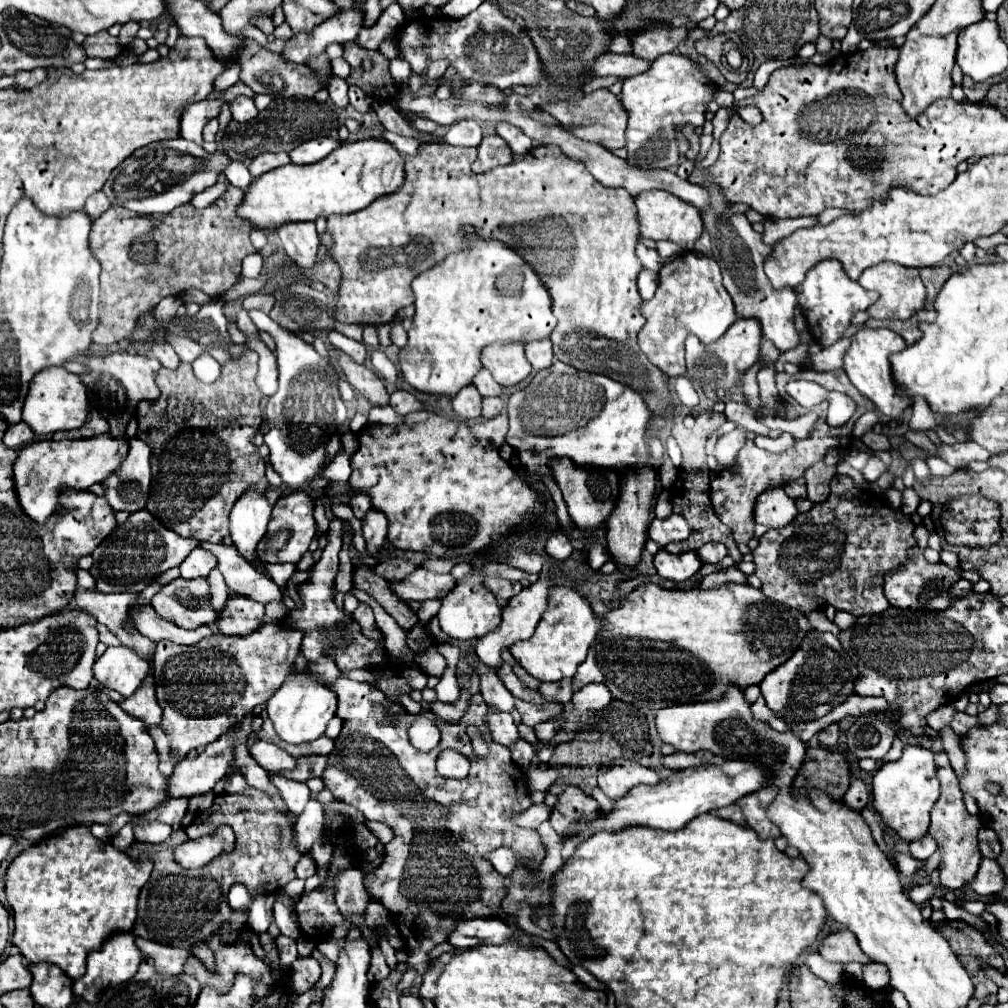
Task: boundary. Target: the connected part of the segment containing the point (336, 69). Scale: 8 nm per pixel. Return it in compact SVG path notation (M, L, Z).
M343 57L332 60L331 67L332 72L342 79L346 79L351 73L351 67Z

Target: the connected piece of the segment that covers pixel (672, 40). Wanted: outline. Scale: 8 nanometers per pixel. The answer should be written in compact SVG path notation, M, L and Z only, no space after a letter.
M694 24L682 26L682 28L670 28L670 26L650 26L648 32L632 36L632 48L634 54L638 54L644 60L654 60L666 52L672 52L680 42L686 40L688 30L694 28Z

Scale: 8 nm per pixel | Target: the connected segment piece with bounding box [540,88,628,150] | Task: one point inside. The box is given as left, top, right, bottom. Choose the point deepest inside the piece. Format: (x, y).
(599, 117)

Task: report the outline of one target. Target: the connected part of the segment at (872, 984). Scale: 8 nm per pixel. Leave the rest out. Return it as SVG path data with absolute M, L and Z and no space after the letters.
M868 962L864 966L862 980L870 990L884 990L884 988L888 988L888 976L890 974L888 974L886 966L882 966L878 962Z

